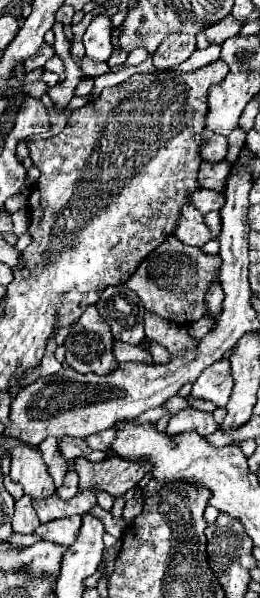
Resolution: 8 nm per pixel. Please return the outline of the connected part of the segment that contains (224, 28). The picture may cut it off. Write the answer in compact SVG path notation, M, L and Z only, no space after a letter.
M226 16L224 20L204 28L202 32L196 34L196 42L198 42L198 48L208 48L210 44L222 44L226 38L230 36L236 36L240 30L240 22Z

